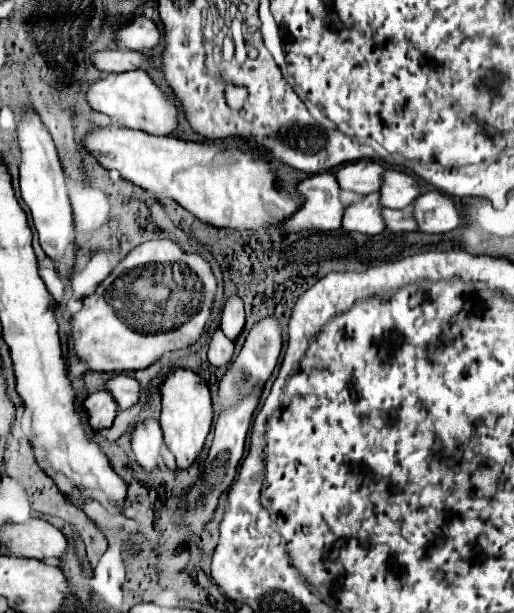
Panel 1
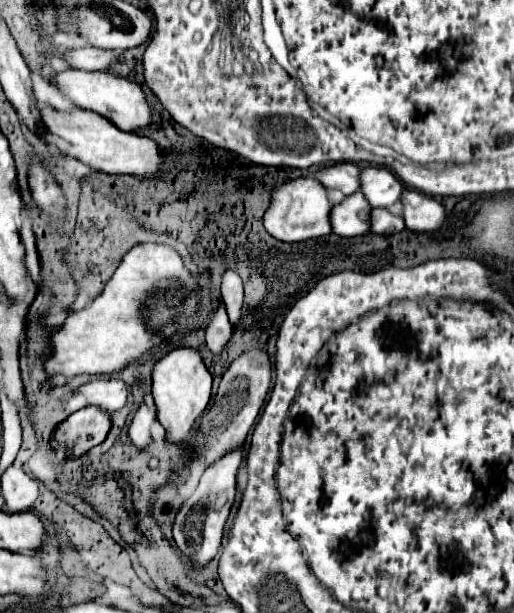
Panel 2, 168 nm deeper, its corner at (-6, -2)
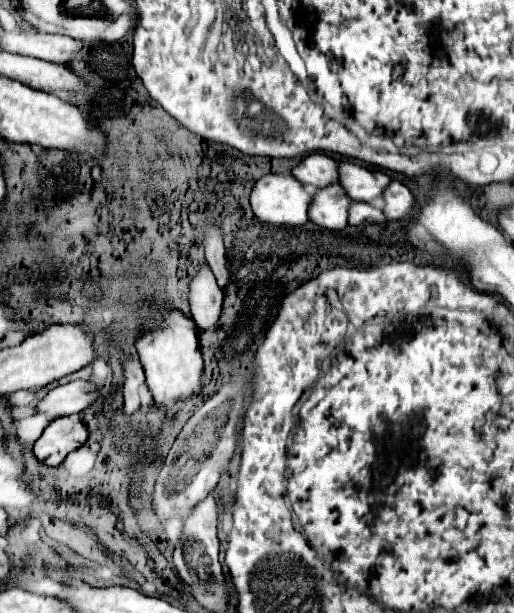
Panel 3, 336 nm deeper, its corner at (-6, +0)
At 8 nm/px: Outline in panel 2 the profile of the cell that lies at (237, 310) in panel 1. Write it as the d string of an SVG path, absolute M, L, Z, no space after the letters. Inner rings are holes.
M225 270L221 280L221 298L227 306L227 314L231 324L237 324L241 318L241 306L243 306L243 282L237 272Z

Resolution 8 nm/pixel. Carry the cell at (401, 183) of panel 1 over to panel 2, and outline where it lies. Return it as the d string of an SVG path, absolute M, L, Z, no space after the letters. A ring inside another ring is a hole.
M369 166L361 170L361 192L367 196L367 202L371 208L387 208L389 204L397 202L405 186L399 182L399 178L387 170Z

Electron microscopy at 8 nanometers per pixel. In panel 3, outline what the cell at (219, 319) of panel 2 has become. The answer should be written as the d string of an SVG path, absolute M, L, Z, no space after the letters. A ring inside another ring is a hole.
M205 266L197 272L197 276L191 282L191 314L199 328L209 330L215 328L221 318L221 306L223 306L223 290L217 288L213 272Z

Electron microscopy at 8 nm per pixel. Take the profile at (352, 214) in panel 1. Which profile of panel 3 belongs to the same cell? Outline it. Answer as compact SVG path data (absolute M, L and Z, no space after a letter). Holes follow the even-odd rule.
M331 184L315 194L309 220L327 230L343 230L349 224L349 206L351 198L341 188L341 184Z

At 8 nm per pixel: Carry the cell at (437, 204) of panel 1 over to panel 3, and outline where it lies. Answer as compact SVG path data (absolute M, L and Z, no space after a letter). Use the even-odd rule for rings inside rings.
M393 180L387 186L387 192L383 192L383 198L387 202L387 206L383 210L387 220L403 220L417 206L415 196L411 194L411 190L407 186L403 186L401 182L397 182L397 180Z

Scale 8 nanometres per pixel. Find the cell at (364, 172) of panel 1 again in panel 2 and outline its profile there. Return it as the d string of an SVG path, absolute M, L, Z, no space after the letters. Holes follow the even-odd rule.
M339 162L335 166L325 166L315 172L315 180L321 182L325 188L337 188L345 196L359 190L359 174L361 168L351 162Z

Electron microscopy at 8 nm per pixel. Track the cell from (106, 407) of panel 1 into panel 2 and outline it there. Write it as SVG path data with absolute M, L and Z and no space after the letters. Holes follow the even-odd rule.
M87 406L63 420L51 434L51 448L63 450L69 458L79 458L101 444L111 430L109 414L97 406Z

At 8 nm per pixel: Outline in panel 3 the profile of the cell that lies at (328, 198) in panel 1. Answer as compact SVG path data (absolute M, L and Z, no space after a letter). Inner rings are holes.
M267 174L257 180L251 192L253 214L267 224L305 226L313 194L295 178Z

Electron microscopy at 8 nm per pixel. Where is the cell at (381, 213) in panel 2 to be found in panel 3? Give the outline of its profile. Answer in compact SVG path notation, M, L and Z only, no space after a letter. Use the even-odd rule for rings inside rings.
M353 202L351 212L349 212L349 224L359 226L359 224L383 224L387 222L385 214L371 204L365 202Z

